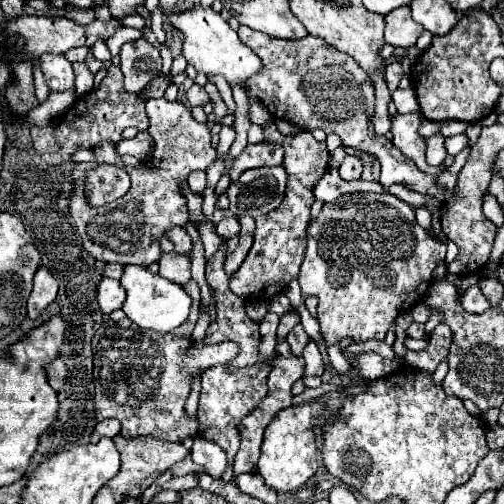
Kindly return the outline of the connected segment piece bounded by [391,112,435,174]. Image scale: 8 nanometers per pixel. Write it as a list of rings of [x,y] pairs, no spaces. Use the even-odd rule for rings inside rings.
[[[395,114],[391,116],[391,134],[393,144],[405,154],[411,156],[411,160],[417,164],[419,170],[427,174],[435,174],[435,168],[427,164],[425,160],[425,140],[417,134],[417,128],[421,124],[421,114]]]

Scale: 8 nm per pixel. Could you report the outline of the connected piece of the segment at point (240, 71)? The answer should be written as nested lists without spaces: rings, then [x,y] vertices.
[[[193,6],[183,12],[169,12],[167,14],[169,24],[183,34],[183,56],[191,66],[195,66],[197,72],[203,74],[221,74],[227,82],[243,84],[247,82],[255,72],[261,68],[261,60],[247,48],[239,38],[237,32],[217,14],[213,8],[207,6]]]

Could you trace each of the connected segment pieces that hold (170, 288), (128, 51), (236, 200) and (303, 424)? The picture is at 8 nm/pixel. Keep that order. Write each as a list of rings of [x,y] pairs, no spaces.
[[[125,266],[119,282],[127,292],[127,300],[121,310],[139,328],[149,328],[149,330],[167,334],[187,320],[189,308],[191,308],[191,298],[187,296],[187,292],[183,292],[183,288],[179,284],[175,284],[167,278],[161,278],[159,274],[151,274],[145,266]]]
[[[139,38],[125,42],[119,52],[121,72],[125,74],[125,88],[129,92],[139,92],[151,80],[161,76],[161,56],[147,40]]]
[[[283,166],[273,168],[253,168],[243,172],[237,182],[231,182],[227,194],[231,200],[229,210],[239,214],[249,214],[253,218],[265,216],[277,210],[285,196],[287,174]]]
[[[323,402],[315,404],[299,404],[281,410],[265,428],[261,458],[257,464],[257,472],[263,476],[265,484],[277,492],[291,492],[303,486],[317,472],[317,446],[313,420],[323,410]]]

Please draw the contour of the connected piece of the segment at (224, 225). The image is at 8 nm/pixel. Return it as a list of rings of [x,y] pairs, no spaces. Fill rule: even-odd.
[[[223,218],[217,226],[215,226],[215,230],[219,232],[219,236],[223,236],[223,238],[233,238],[233,236],[237,236],[239,234],[239,222],[237,222],[237,218]]]

